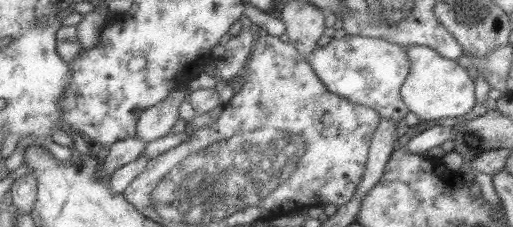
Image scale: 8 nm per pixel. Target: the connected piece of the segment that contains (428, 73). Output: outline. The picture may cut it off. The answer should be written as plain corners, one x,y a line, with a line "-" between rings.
427,46
405,47
405,57
410,66
399,88
399,95
406,108
413,112
419,121
457,118
470,112
475,105
474,81
465,68
455,60
442,58
442,55

